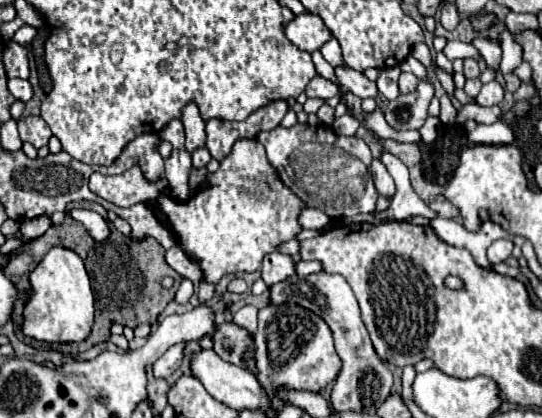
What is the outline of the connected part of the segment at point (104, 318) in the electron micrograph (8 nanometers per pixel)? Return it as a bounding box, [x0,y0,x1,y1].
[65,213,181,347]

